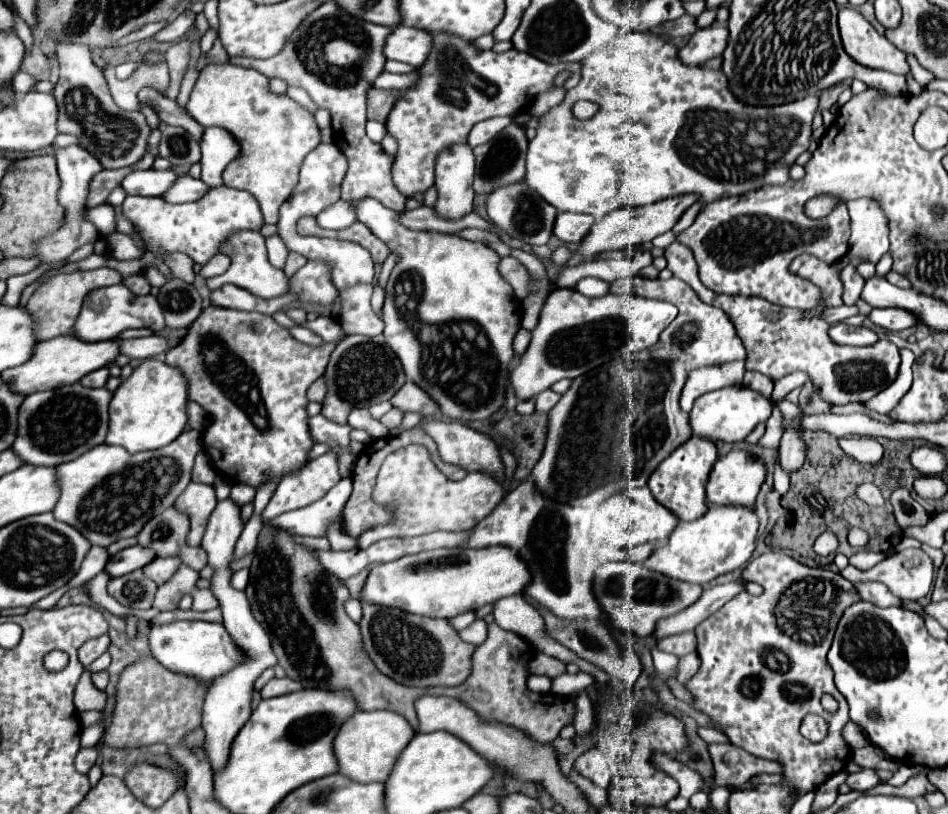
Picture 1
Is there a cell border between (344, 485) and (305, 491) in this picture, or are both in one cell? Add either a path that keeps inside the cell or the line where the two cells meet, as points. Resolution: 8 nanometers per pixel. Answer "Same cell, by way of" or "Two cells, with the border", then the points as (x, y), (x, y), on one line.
Two cells, with the border (267, 524), (268, 521), (274, 520), (277, 516), (285, 514), (285, 512), (304, 508), (320, 500), (327, 492), (330, 492), (330, 489), (342, 477)

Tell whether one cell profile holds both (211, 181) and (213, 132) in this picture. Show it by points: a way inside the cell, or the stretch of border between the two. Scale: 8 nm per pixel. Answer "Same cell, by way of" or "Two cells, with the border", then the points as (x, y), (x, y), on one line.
Same cell, by way of (216, 157)

